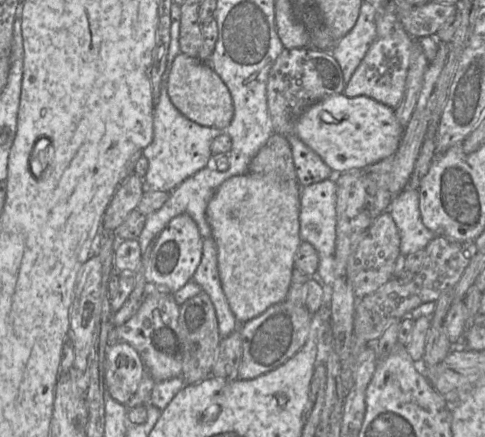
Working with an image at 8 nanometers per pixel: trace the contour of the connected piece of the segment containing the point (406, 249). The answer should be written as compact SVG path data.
M406 187L388 208L400 233L400 254L408 256L424 250L436 234L425 227L419 209L418 189Z

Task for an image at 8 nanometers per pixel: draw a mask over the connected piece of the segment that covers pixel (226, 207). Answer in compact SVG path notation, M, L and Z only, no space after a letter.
M246 173L225 180L207 205L206 218L217 245L222 289L233 314L241 324L286 299L294 269L294 257L302 242L299 221L300 193L301 186L297 179L282 178L277 173Z

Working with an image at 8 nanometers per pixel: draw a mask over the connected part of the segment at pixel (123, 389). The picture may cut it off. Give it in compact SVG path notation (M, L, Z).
M126 342L107 345L105 385L116 401L126 404L137 391L143 376L143 362L132 346Z

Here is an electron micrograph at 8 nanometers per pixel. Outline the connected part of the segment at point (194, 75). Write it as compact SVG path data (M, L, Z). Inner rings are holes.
M179 53L172 63L167 91L176 109L202 126L226 130L233 119L234 106L230 92L206 61Z

